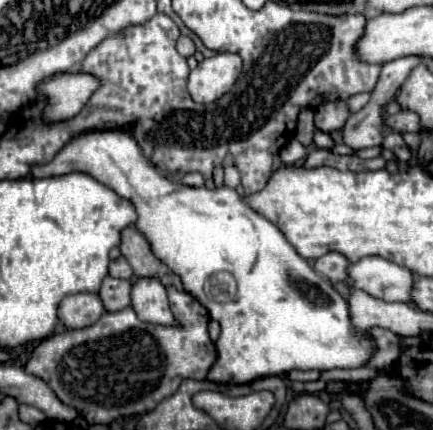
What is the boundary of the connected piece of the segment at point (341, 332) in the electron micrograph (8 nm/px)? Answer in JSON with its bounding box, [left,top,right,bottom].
[31,131,377,385]

